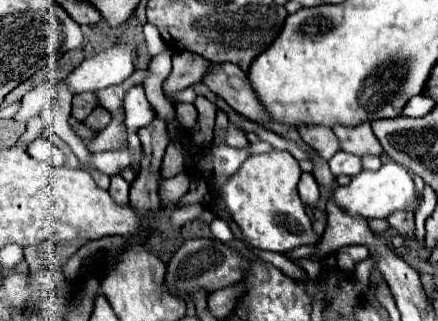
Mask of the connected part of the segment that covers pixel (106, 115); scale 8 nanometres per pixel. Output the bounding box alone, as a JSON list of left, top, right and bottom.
[82,106,110,132]

